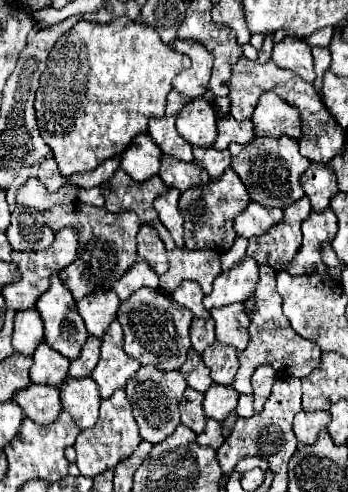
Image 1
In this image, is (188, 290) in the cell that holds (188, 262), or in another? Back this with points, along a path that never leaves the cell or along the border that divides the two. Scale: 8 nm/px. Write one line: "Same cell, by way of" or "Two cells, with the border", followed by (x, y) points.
Two cells, with the border (171, 294), (173, 294), (173, 291), (175, 291), (175, 289), (183, 281), (193, 280), (199, 283), (201, 289), (203, 290), (204, 296)

